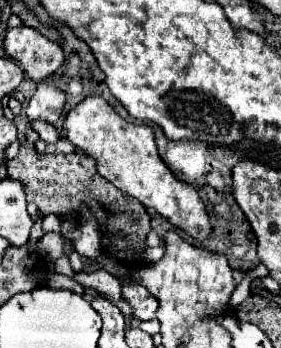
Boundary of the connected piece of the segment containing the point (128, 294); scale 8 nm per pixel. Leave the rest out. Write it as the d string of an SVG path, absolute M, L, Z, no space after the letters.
M134 282L124 284L122 296L128 298L128 302L132 304L134 318L140 318L140 320L154 320L156 318L158 298L154 298L144 286L134 284Z

